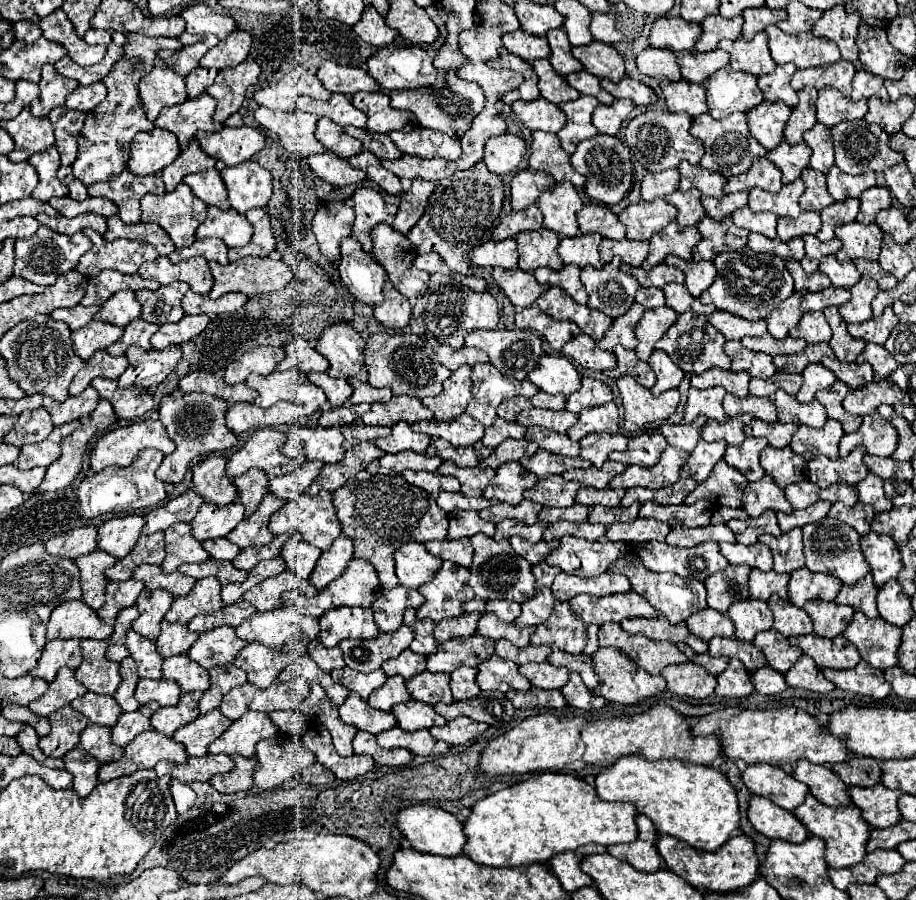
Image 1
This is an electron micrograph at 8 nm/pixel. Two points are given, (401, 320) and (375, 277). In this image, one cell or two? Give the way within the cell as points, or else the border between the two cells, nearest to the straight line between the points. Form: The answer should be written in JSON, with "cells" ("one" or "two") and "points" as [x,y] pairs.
{"cells":"two","points":[[373,307],[376,307],[378,304],[381,304],[384,301],[384,295],[382,290],[387,279]]}

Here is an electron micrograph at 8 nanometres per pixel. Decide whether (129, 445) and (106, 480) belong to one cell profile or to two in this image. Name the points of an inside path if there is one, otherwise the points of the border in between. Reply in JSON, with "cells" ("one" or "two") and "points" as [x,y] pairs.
{"cells":"two","points":[[91,472],[101,472],[107,467],[112,466],[130,466],[136,459],[136,456],[146,448],[157,448],[165,455]]}

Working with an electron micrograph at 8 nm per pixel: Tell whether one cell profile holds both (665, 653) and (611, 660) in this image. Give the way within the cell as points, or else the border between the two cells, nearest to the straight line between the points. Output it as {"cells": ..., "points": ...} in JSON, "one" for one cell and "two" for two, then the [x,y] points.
{"cells":"two","points":[[599,648],[617,648],[617,651],[628,656],[629,661],[636,663],[637,667],[642,668],[649,675],[661,675]]}

